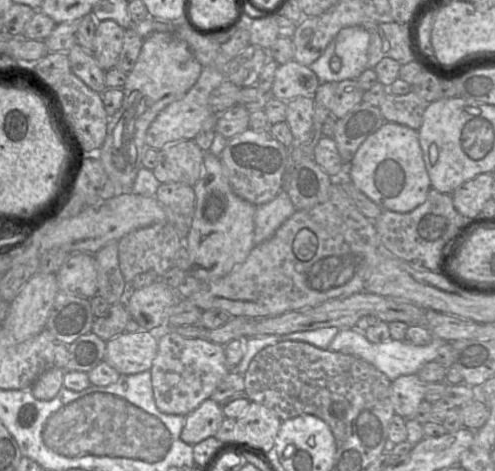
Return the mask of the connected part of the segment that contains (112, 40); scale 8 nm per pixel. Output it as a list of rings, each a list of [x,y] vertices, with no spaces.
[[[115,21],[98,23],[94,36],[93,57],[105,72],[114,68],[123,46],[125,29]]]

